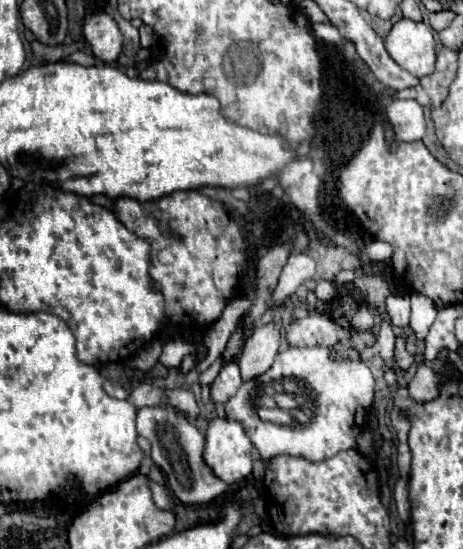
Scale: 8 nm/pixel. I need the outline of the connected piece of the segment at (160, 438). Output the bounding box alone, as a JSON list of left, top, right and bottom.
[136,406,228,504]

